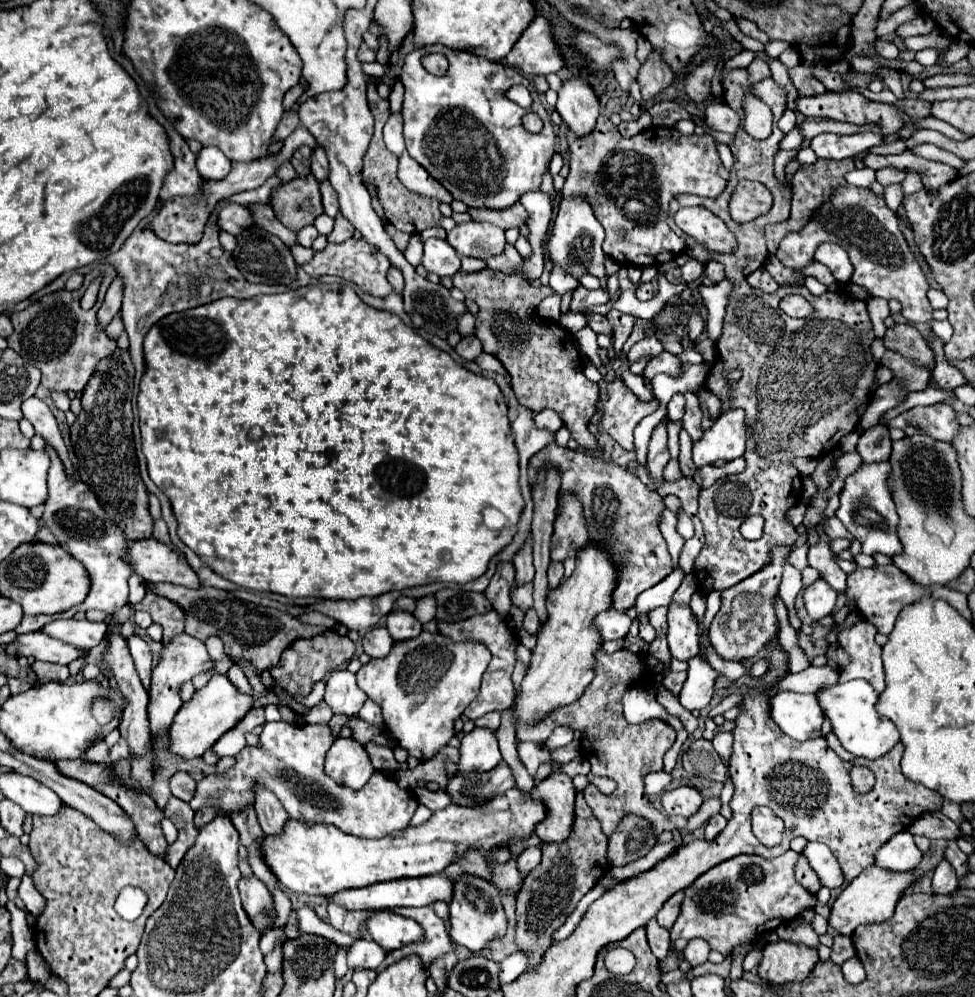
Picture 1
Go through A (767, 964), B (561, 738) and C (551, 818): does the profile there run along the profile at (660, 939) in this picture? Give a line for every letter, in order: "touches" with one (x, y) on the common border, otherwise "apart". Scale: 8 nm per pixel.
A: apart
B: apart
C: apart

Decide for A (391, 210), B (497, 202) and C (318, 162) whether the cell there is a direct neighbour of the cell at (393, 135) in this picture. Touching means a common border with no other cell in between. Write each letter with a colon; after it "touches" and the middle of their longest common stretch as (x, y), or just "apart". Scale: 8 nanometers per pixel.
A: touches (383, 138)
B: touches (403, 131)
C: apart

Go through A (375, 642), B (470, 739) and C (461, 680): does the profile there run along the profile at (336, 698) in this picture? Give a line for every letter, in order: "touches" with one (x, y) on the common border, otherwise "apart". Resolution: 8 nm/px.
A: apart
B: apart
C: touches (360, 687)

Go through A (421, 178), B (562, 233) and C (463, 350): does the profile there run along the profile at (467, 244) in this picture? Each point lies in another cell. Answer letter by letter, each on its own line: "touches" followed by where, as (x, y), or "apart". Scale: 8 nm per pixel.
A: apart
B: apart
C: apart

